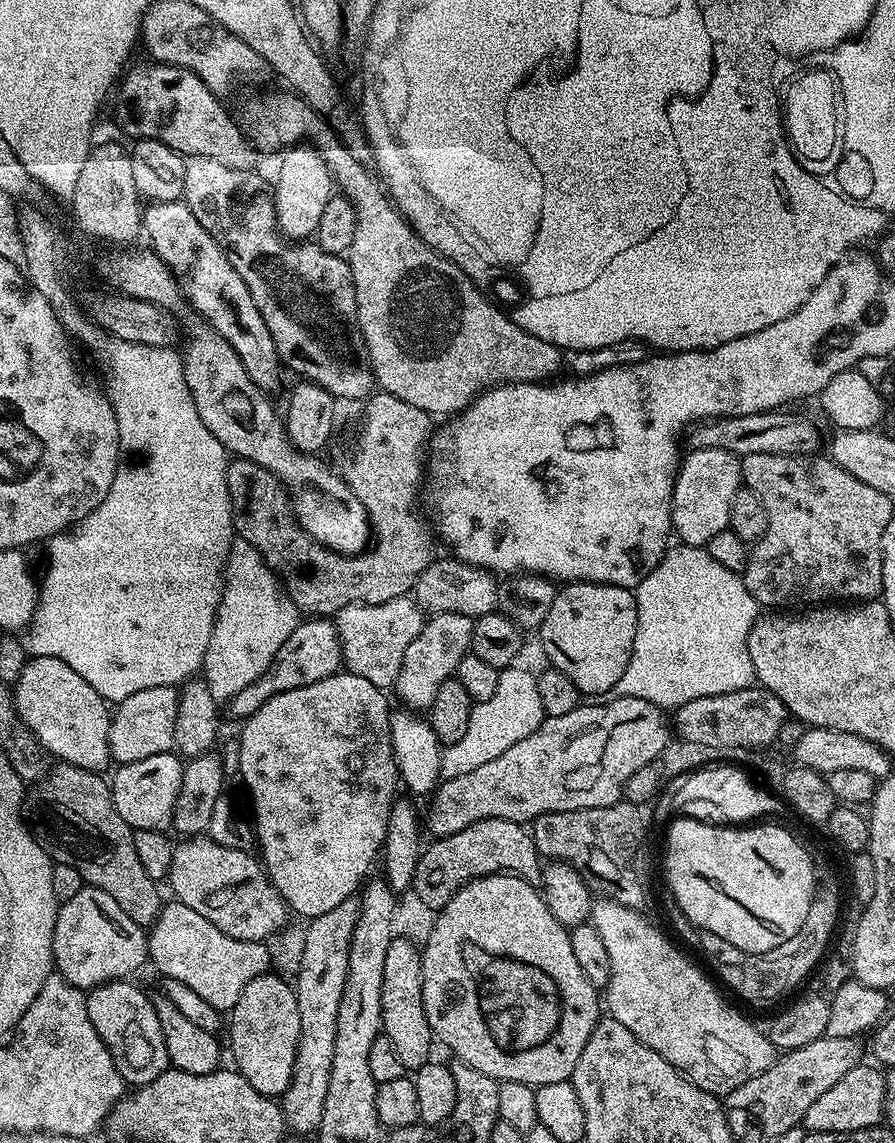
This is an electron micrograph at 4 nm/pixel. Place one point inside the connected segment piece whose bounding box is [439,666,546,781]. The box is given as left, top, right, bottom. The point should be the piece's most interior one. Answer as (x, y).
(514, 711)

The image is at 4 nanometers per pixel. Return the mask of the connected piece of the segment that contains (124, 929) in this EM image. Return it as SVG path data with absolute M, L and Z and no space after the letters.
M85 886L78 890L75 898L70 902L59 905L56 909L56 921L54 922L54 942L52 943L52 963L55 971L66 978L74 986L91 990L100 984L108 984L112 980L123 980L135 977L135 972L143 964L149 963L148 938L145 929L140 927L106 890L89 888Z

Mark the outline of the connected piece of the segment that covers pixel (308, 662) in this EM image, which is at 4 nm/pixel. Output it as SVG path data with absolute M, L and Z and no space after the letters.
M328 618L305 619L297 624L290 638L282 642L282 650L278 650L266 674L262 674L262 678L246 686L246 690L234 694L234 698L227 701L226 708L232 716L240 716L239 718L253 716L270 698L286 690L294 690L298 686L310 686L314 682L322 682L322 678L341 671L343 659L343 646L340 644L339 630L335 623Z

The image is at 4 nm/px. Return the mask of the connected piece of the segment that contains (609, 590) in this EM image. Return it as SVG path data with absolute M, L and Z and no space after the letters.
M572 582L557 591L550 612L538 629L538 643L544 648L545 658L551 667L562 670L562 674L566 674L566 678L570 678L570 682L574 682L574 686L578 686L585 697L600 698L611 693L618 678L626 674L637 626L638 614L633 589L619 588L613 584Z

